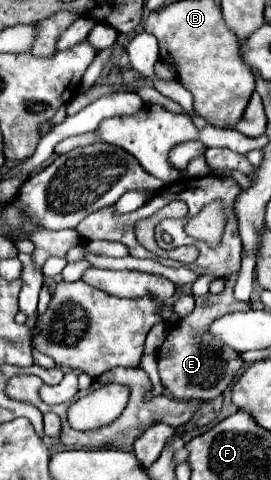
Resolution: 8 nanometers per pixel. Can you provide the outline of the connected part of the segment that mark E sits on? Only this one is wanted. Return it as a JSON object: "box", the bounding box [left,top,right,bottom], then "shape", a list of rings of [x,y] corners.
{"box":[158,272,250,402],"shape":[[[232,272],[226,276],[226,288],[222,294],[205,294],[195,298],[195,308],[192,314],[186,318],[180,318],[176,324],[170,326],[164,344],[158,348],[158,370],[164,388],[178,400],[190,402],[190,400],[202,400],[212,402],[216,400],[228,384],[234,380],[236,372],[244,366],[238,352],[224,348],[208,334],[208,326],[228,312],[238,310],[250,310],[248,302],[238,302],[234,298],[234,284],[238,280],[238,272]]]}

